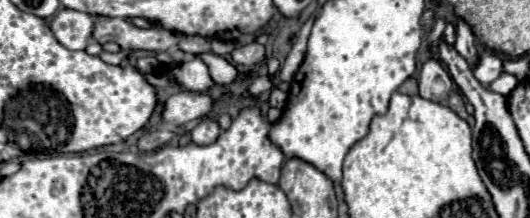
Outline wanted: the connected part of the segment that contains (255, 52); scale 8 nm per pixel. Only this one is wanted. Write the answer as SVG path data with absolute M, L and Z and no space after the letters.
M258 43L242 45L242 47L236 47L232 51L232 63L236 63L236 65L252 67L262 59L264 59L264 45L258 45Z

